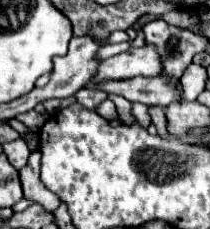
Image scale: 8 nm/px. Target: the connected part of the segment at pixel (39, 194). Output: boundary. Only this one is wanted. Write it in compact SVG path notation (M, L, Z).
M35 150L35 152L31 152L27 166L23 166L19 170L23 194L27 200L41 204L47 212L53 212L59 206L59 198L51 190L47 190L43 186L43 182L39 180L39 160L41 160L41 152Z

